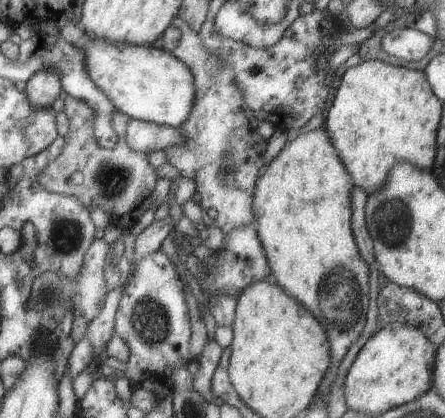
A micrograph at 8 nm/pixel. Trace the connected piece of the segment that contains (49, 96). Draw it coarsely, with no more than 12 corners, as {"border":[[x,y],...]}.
{"border":[[47,67],[29,79],[24,93],[33,109],[52,107],[62,89]]}

